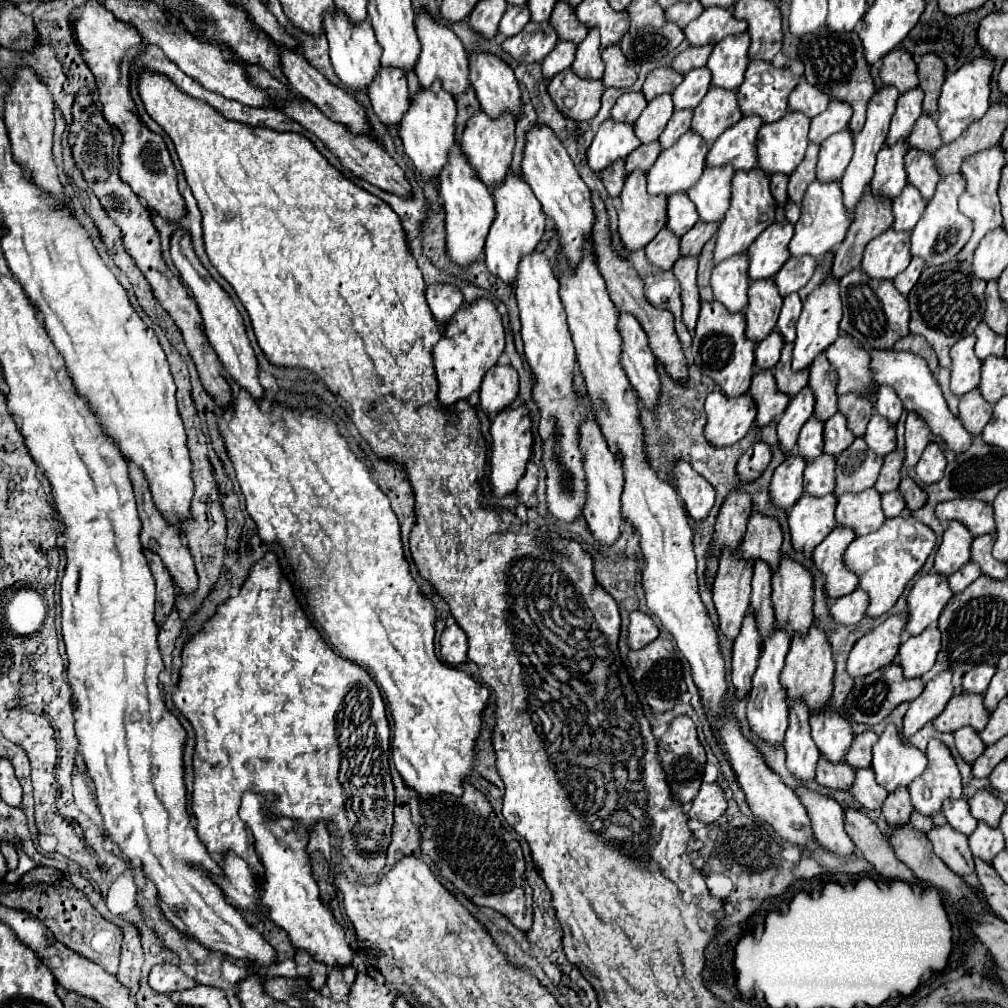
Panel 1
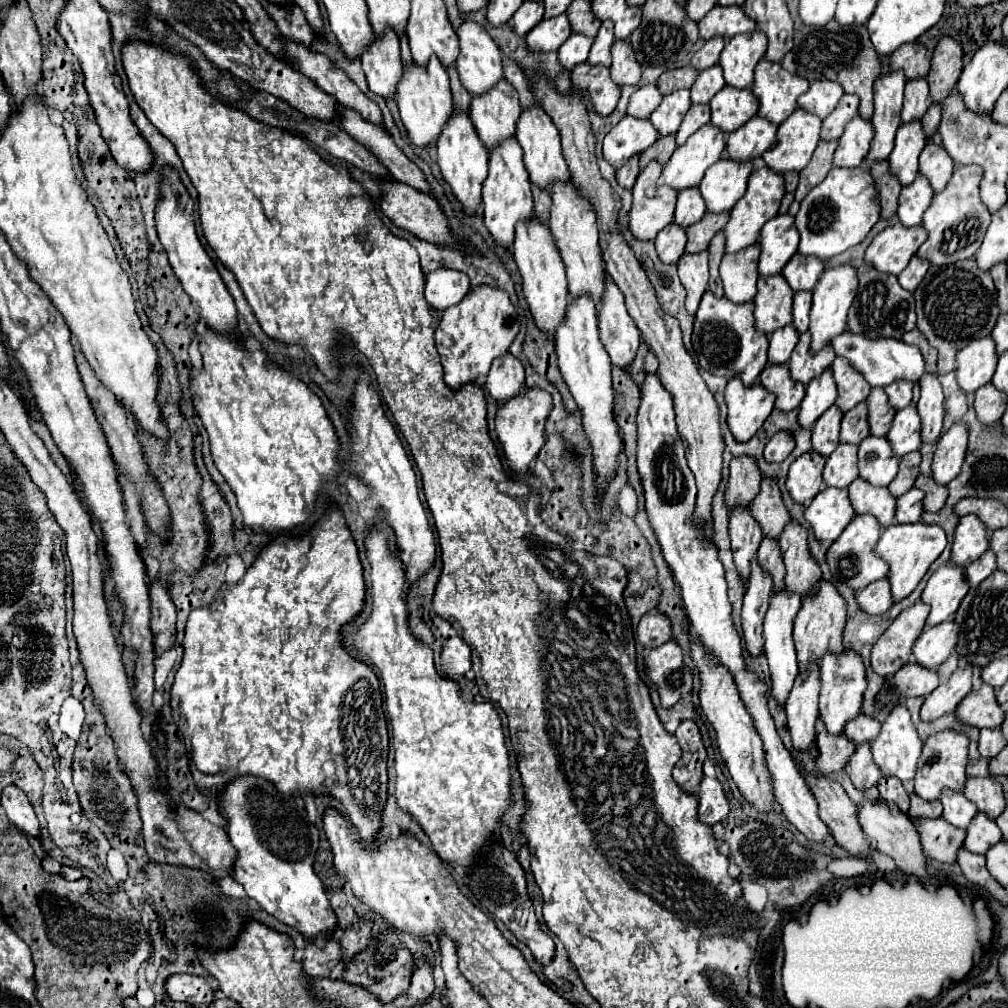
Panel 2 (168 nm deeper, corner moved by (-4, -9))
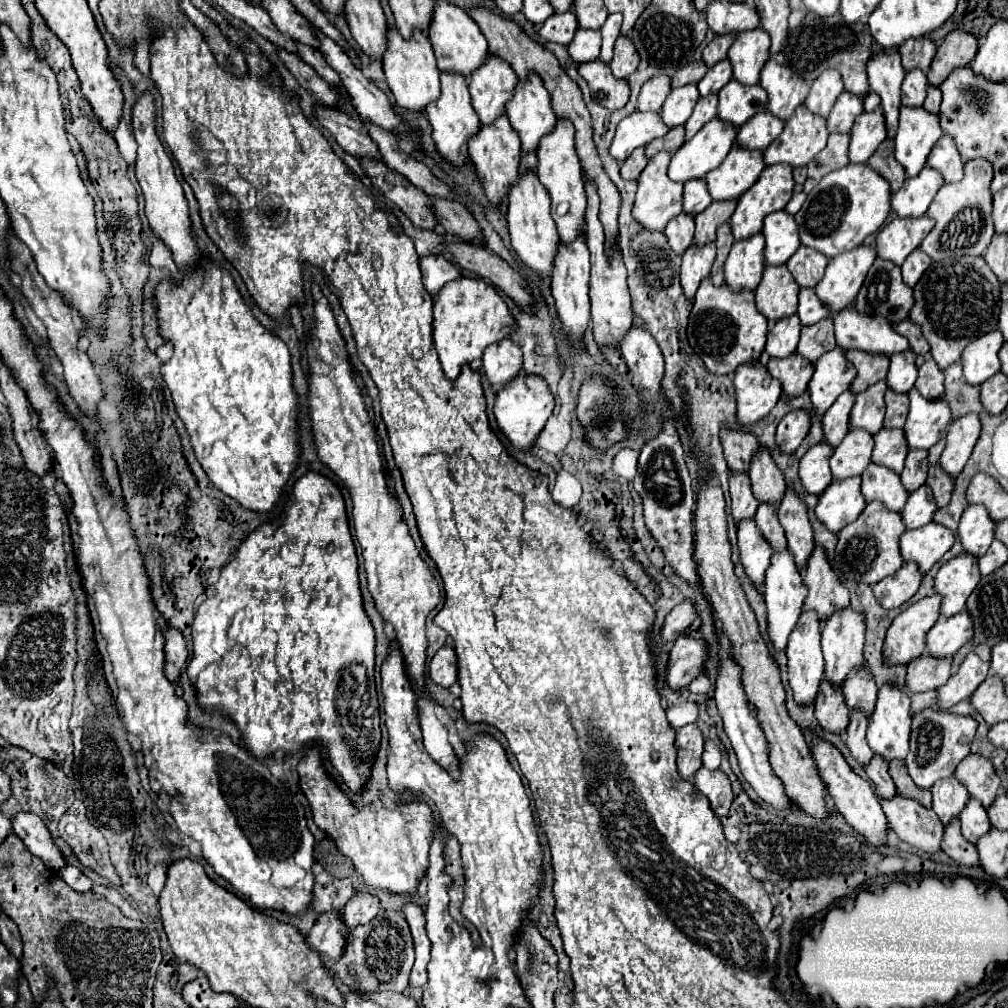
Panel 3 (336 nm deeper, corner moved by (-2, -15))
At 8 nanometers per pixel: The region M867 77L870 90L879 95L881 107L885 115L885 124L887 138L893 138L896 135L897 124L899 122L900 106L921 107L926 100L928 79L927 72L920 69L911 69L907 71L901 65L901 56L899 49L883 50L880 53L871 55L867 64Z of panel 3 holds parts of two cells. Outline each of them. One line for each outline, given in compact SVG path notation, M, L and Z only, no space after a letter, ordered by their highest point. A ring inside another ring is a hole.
M899 49L883 50L871 55L867 64L870 90L879 95L885 115L887 138L896 135L901 106L901 86L906 70L901 65Z
M920 69L907 71L901 86L901 105L905 107L923 106L928 84L927 72Z

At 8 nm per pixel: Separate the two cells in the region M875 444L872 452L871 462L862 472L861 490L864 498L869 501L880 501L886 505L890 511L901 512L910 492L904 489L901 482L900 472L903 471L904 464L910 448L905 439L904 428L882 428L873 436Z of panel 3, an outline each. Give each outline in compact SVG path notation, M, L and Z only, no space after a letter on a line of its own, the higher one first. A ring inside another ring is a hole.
M882 428L873 438L875 444L871 462L900 474L911 450L905 439L904 428Z
M870 462L862 472L861 490L867 502L880 501L887 509L896 512L902 511L910 496L898 473L874 462Z

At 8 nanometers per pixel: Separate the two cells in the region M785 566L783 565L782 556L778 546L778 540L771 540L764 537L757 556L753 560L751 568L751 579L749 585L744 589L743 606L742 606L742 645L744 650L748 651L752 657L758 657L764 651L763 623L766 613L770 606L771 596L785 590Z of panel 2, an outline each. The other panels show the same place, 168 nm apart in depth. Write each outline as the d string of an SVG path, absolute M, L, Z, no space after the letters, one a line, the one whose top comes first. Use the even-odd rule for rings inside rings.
M764 537L758 549L757 560L759 568L771 578L771 589L774 595L785 590L785 566L778 546L778 540Z
M753 560L751 579L744 589L742 606L742 645L752 657L758 657L764 651L763 623L770 606L771 578L759 568L757 560Z

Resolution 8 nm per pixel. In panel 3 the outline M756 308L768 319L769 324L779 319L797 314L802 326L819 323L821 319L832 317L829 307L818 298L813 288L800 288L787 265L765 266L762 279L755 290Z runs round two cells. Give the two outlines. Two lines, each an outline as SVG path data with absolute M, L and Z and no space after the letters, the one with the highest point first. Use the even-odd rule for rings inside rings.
M787 265L765 266L762 279L755 290L756 308L769 324L797 314L800 286Z
M801 288L799 291L799 304L797 304L797 315L802 322L802 326L807 326L819 323L821 319L832 317L833 313L818 298L813 288Z

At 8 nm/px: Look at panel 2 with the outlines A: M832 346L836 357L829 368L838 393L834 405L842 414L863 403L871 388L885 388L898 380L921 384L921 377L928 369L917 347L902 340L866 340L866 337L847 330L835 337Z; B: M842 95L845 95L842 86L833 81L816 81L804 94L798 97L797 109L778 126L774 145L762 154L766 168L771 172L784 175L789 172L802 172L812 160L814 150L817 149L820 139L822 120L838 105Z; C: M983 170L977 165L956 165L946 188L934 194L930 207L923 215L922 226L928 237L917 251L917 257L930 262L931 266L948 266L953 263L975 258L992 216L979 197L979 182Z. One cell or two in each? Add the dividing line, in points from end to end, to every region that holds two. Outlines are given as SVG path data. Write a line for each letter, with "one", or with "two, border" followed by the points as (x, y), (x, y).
A: two, border (836, 356), (845, 358), (871, 387)
B: two, border (797, 108), (804, 108), (821, 120)
C: one

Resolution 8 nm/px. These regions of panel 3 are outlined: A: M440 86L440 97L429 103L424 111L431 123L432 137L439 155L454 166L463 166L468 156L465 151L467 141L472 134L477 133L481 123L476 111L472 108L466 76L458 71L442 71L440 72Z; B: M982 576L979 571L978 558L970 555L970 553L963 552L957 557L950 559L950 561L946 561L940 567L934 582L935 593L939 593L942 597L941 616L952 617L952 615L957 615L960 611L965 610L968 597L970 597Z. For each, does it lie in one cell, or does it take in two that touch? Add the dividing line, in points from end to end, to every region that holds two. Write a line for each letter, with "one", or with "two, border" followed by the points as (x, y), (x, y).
A: one
B: one

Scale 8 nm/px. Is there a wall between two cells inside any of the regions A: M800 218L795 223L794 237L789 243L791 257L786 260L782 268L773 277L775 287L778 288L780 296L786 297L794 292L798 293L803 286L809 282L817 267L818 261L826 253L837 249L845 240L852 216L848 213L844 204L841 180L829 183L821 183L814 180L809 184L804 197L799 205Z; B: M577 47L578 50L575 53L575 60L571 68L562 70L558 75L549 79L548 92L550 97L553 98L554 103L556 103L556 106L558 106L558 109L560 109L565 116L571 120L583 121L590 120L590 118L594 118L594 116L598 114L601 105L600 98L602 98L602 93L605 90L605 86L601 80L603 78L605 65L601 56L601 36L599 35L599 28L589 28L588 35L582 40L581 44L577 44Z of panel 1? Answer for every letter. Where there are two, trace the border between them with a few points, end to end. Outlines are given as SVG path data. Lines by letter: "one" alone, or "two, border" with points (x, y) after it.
A: two, border (791, 256), (809, 254), (818, 260)
B: two, border (571, 66), (573, 71), (583, 78), (600, 79)

